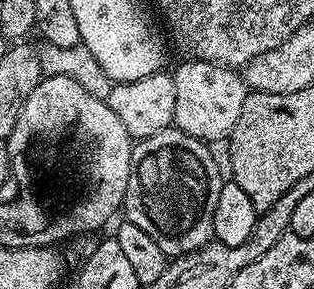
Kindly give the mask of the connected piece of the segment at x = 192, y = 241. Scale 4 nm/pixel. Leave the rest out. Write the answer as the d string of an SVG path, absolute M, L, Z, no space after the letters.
M174 127L157 131L157 135L149 135L134 142L129 183L125 187L121 209L126 220L137 223L141 231L153 235L157 247L165 251L168 259L183 257L187 253L197 251L210 245L214 238L213 211L217 211L217 199L221 196L225 177L224 174L219 174L219 165L215 162L211 149L210 144L198 141L196 137L190 137Z

